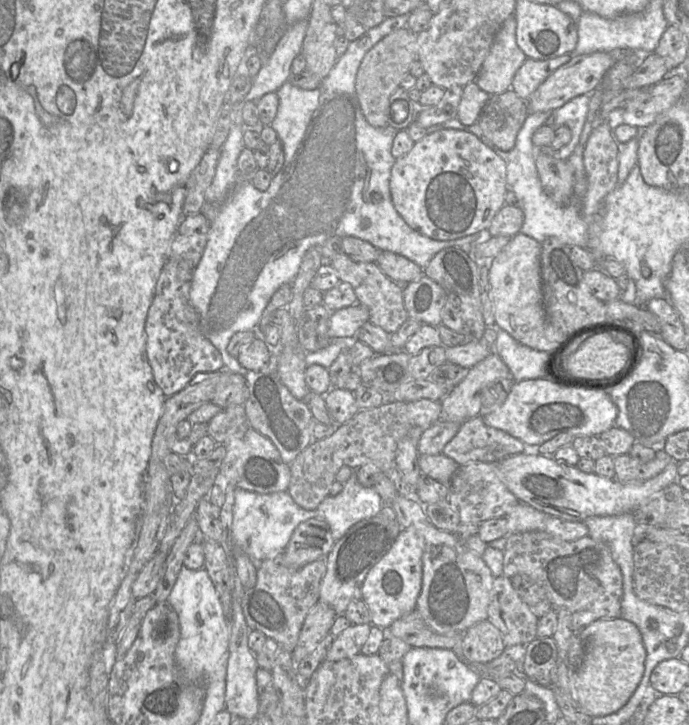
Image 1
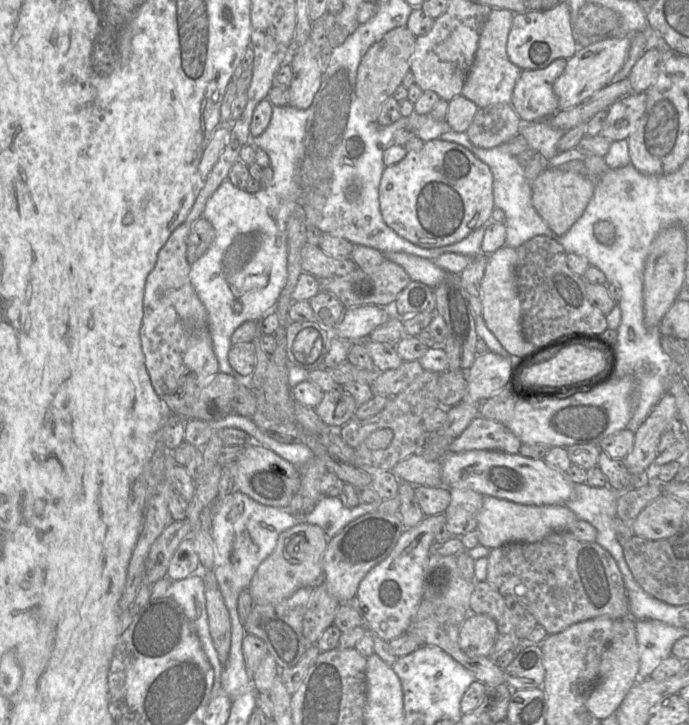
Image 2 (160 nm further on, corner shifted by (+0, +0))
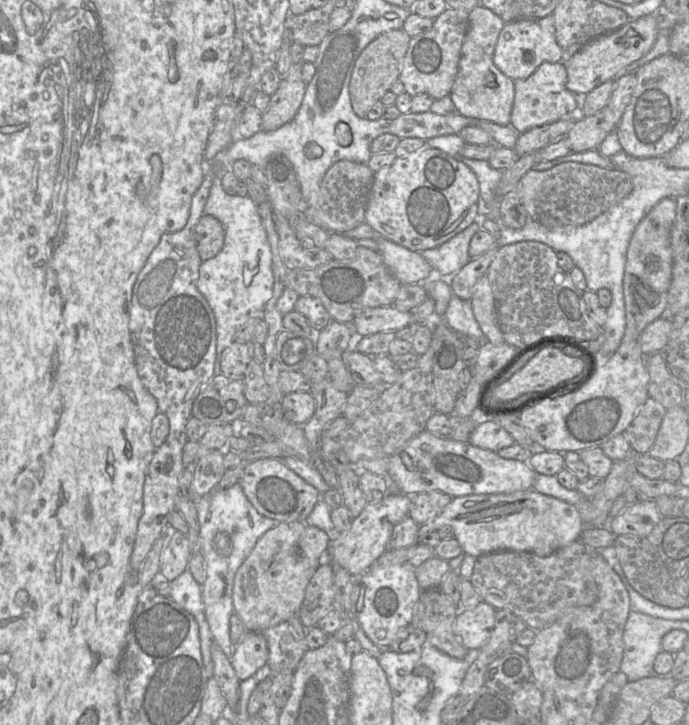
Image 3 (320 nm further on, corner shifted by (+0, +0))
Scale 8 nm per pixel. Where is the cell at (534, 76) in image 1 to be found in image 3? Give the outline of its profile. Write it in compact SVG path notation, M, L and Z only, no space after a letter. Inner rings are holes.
M563 62L542 63L528 78L515 80L510 125L519 133L524 133L537 126L580 115L580 98L567 89L566 82L567 72Z

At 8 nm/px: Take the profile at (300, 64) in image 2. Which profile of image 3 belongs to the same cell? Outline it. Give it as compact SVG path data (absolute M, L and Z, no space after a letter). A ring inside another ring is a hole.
M293 63L276 92L270 96L268 108L262 114L261 130L273 131L290 122L301 106L305 90L302 63Z

